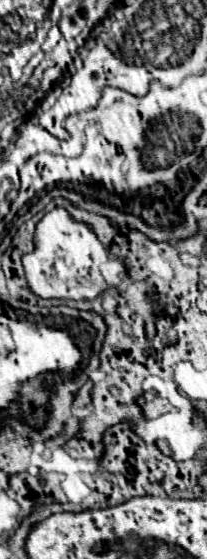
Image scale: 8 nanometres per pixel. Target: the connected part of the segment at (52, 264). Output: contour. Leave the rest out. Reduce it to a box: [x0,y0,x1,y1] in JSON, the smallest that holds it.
[23,207,111,301]

